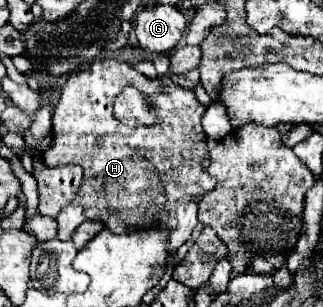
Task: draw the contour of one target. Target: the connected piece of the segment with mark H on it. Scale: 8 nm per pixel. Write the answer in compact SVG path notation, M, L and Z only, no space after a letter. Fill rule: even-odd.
M96 60L86 70L74 72L60 94L60 100L54 108L52 116L52 138L54 144L42 152L44 164L60 166L60 164L78 164L84 170L84 180L80 192L74 198L74 204L84 208L86 218L102 220L104 226L112 232L130 232L152 224L170 226L170 250L178 250L192 234L198 224L198 202L210 190L214 190L216 180L202 166L202 158L208 156L206 134L202 130L202 114L206 106L202 106L192 90L184 90L176 86L168 76L162 78L146 78L136 72L130 64L120 60ZM126 88L140 88L150 98L152 108L158 110L160 122L144 128L128 128L120 124L112 114L114 98Z

